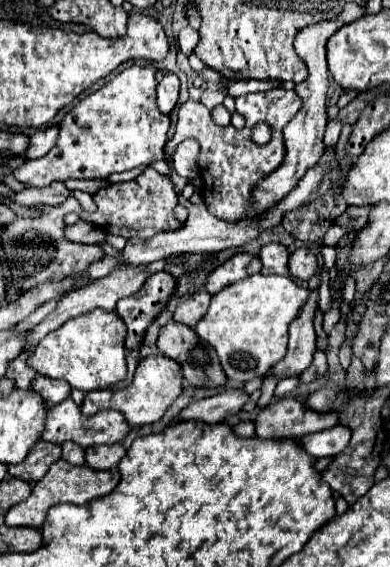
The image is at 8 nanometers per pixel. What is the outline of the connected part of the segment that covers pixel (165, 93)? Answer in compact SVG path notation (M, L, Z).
M166 74L162 82L158 84L158 106L162 106L164 114L170 114L172 108L178 102L178 76L176 74Z

